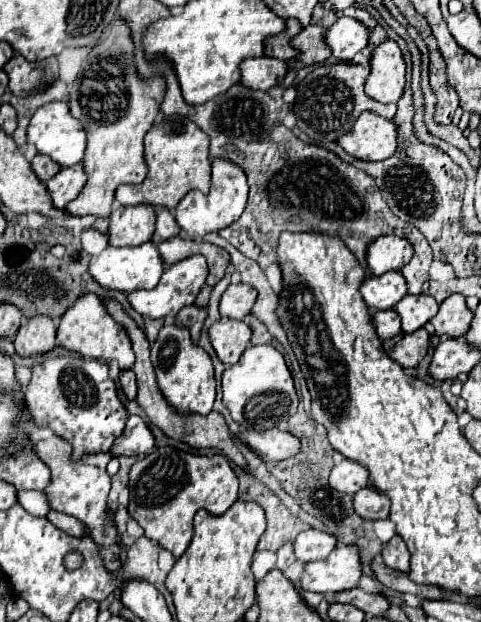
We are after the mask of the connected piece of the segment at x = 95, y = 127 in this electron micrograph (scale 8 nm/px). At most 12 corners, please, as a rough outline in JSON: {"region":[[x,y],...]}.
{"region":[[116,17],[72,83],[88,137],[72,215],[108,217],[142,183],[166,79],[136,71]]}

